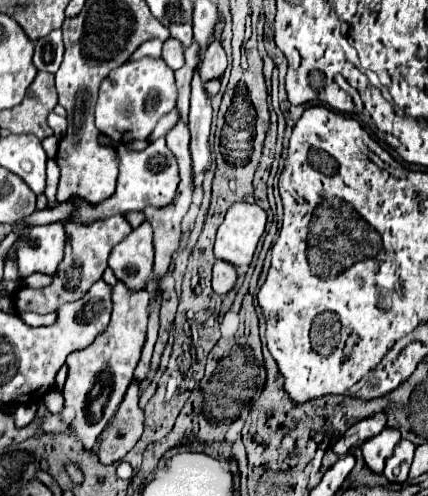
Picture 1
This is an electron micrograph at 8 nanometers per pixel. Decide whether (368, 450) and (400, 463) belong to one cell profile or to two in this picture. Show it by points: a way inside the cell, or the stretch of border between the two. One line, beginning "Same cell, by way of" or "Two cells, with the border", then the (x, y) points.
Two cells, with the border (383, 473), (385, 468), (385, 461), (392, 455), (393, 449), (396, 449), (396, 446), (400, 443), (401, 439)

